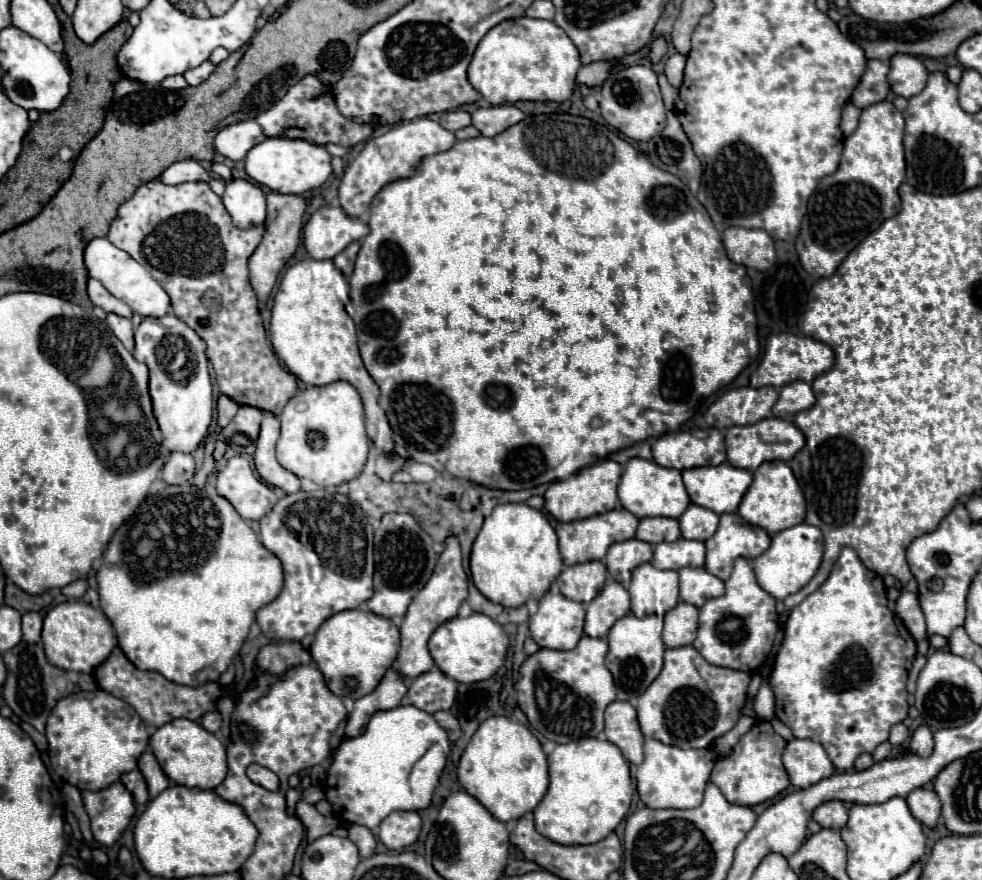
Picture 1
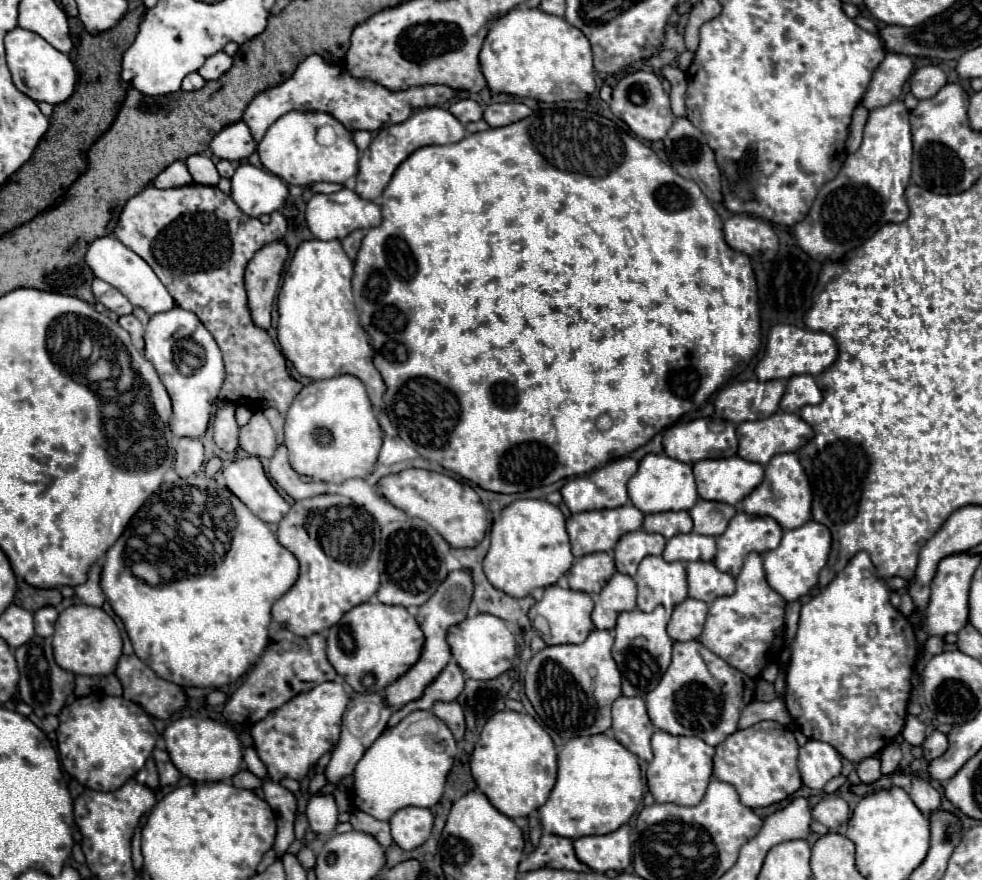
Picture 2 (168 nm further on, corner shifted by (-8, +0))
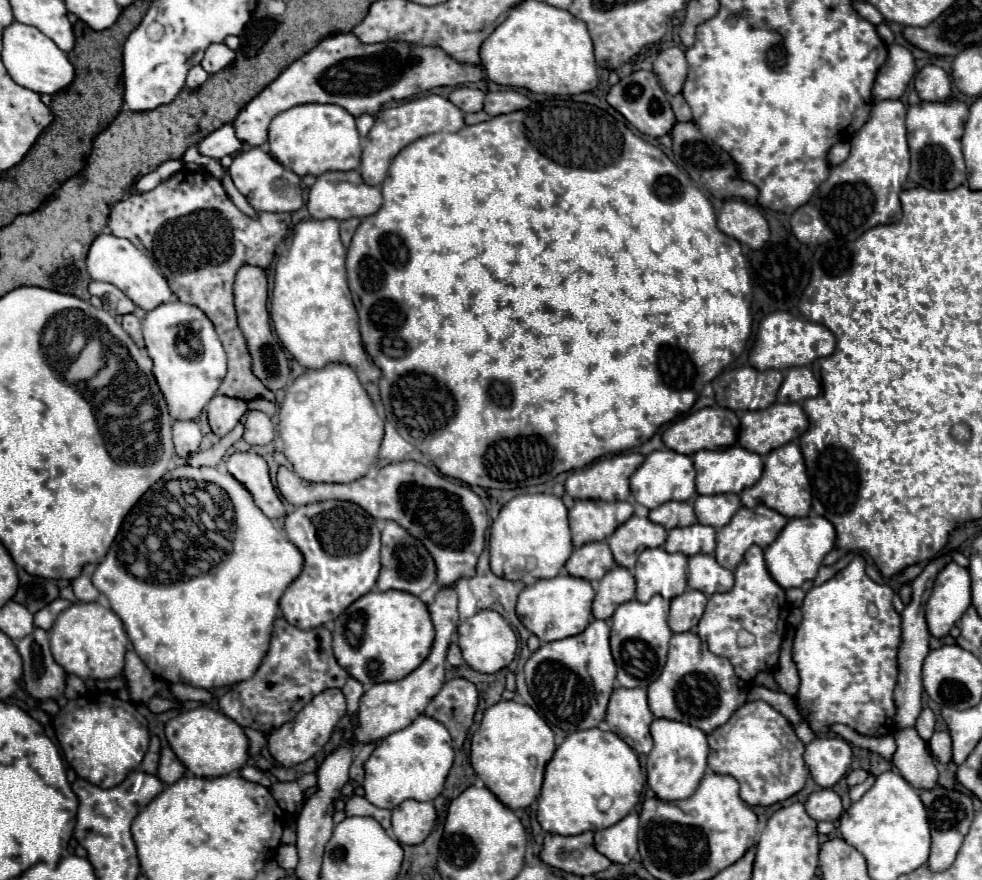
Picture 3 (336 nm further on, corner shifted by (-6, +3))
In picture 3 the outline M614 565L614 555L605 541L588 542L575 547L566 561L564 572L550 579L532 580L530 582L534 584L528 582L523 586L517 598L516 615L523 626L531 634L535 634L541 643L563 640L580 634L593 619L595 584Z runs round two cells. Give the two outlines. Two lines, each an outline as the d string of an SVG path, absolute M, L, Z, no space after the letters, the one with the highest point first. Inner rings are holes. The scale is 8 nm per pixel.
M588 542L583 546L575 547L566 561L564 572L596 584L614 565L614 555L608 543Z
M566 572L558 573L558 576L550 579L535 579L530 582L534 584L528 582L521 589L515 610L523 626L531 634L535 634L541 643L576 636L591 624L595 584Z

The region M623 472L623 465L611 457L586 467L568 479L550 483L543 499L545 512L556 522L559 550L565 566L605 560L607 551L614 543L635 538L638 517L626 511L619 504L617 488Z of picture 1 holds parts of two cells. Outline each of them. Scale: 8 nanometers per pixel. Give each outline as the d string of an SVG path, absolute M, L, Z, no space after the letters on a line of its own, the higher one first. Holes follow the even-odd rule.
M611 457L586 467L568 479L550 483L543 499L545 512L554 522L570 522L576 519L586 519L592 515L600 515L620 506L617 488L623 472L623 465Z
M619 506L612 511L592 515L586 519L576 519L570 522L556 522L556 535L558 535L559 550L565 566L575 565L575 563L585 563L596 560L605 560L607 551L614 543L627 541L635 538L638 528L638 517L632 515Z

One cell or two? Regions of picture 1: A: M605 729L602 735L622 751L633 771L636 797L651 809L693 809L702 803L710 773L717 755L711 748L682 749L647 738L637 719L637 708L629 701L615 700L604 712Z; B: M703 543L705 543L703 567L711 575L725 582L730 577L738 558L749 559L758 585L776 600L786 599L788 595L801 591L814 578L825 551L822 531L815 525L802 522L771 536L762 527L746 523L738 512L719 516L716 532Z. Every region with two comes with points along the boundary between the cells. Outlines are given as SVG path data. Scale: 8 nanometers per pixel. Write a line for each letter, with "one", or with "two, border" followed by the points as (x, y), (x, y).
A: two, border (646, 739), (643, 746), (643, 760), (634, 767)
B: two, border (771, 536), (767, 548), (751, 560)

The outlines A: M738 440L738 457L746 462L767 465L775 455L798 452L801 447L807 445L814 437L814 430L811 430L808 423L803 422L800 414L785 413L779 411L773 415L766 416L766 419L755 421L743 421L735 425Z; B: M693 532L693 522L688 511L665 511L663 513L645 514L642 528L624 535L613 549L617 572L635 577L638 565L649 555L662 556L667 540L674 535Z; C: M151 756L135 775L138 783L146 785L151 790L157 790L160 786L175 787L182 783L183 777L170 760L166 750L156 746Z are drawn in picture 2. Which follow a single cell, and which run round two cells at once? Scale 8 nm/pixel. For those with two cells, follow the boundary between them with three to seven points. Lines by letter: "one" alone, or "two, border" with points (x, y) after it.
A: one
B: two, border (641, 529), (661, 534), (667, 539)
C: two, border (152, 757), (158, 773), (159, 786)

